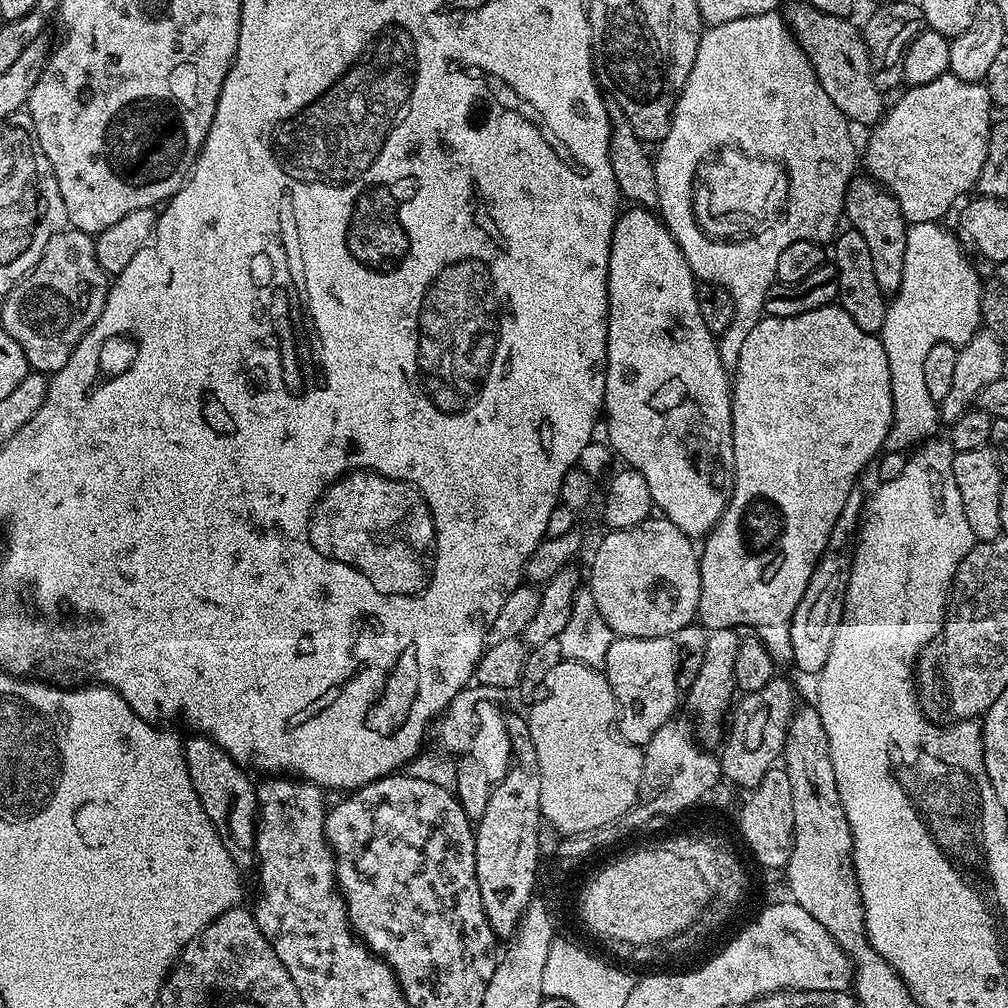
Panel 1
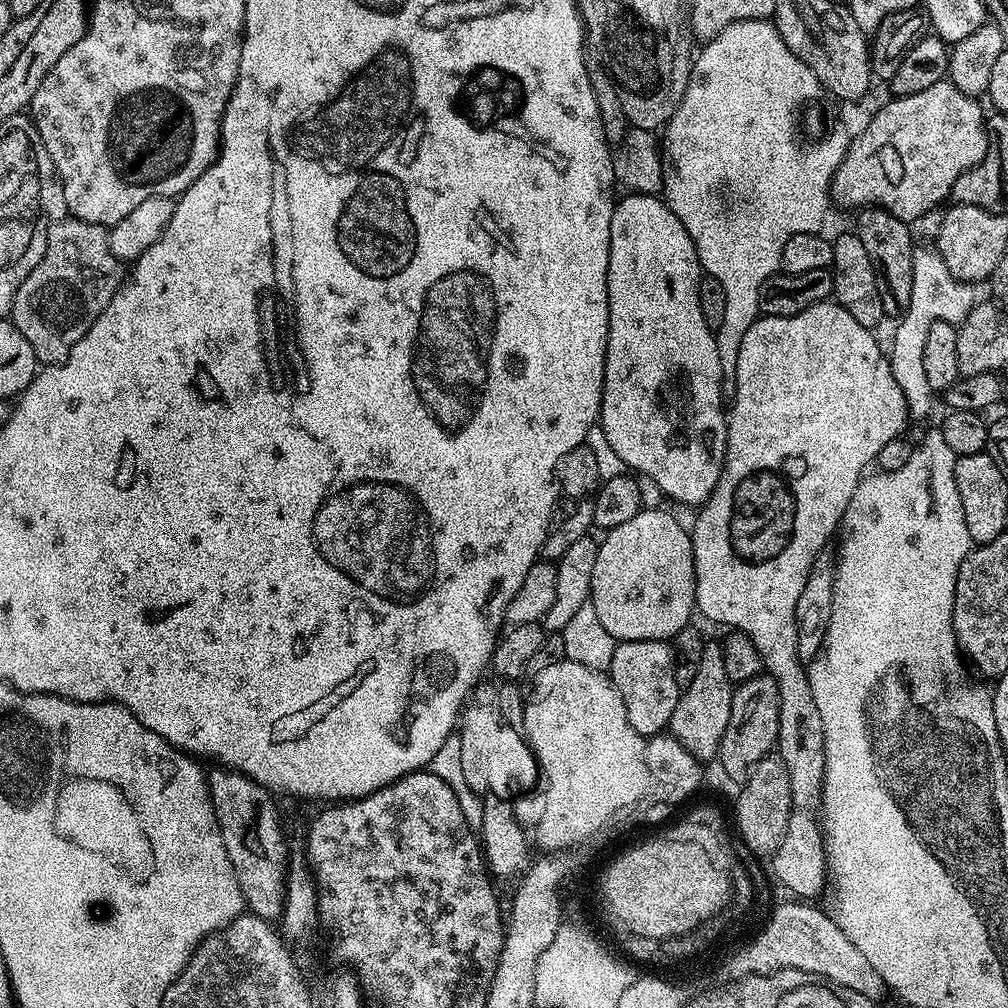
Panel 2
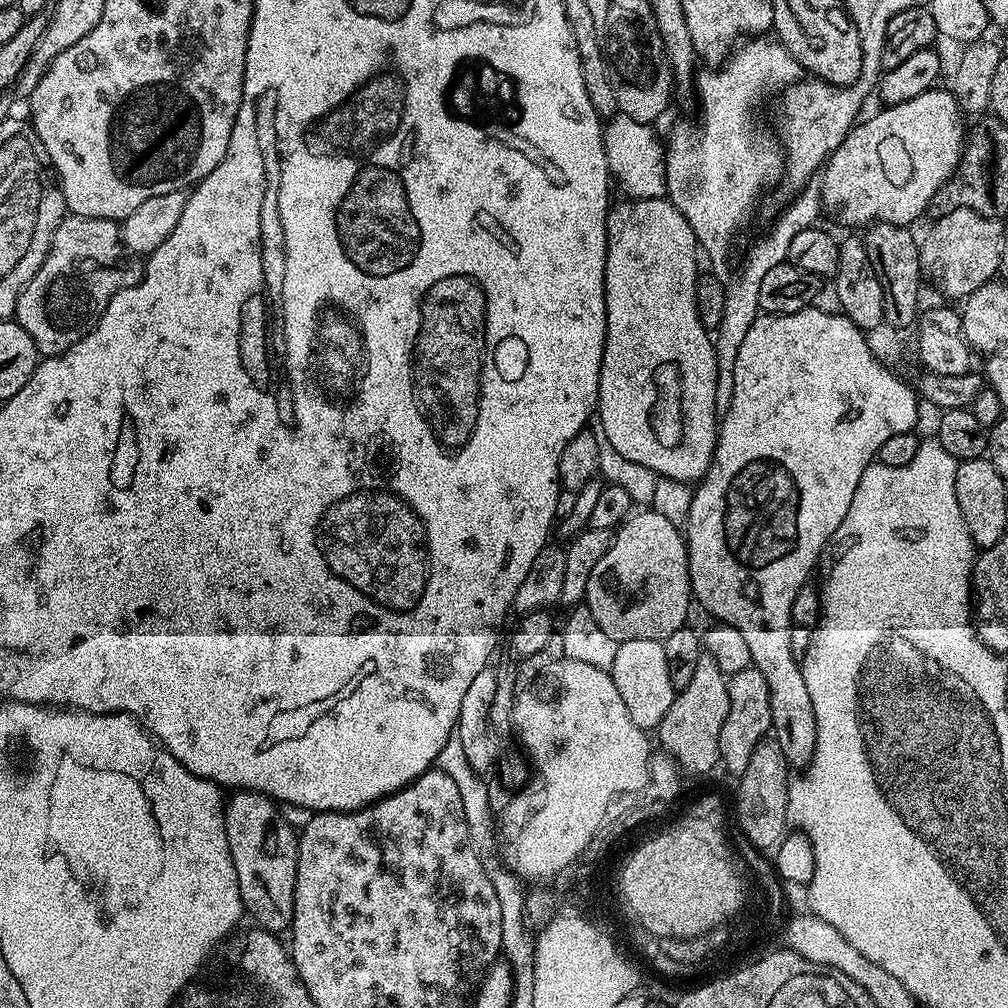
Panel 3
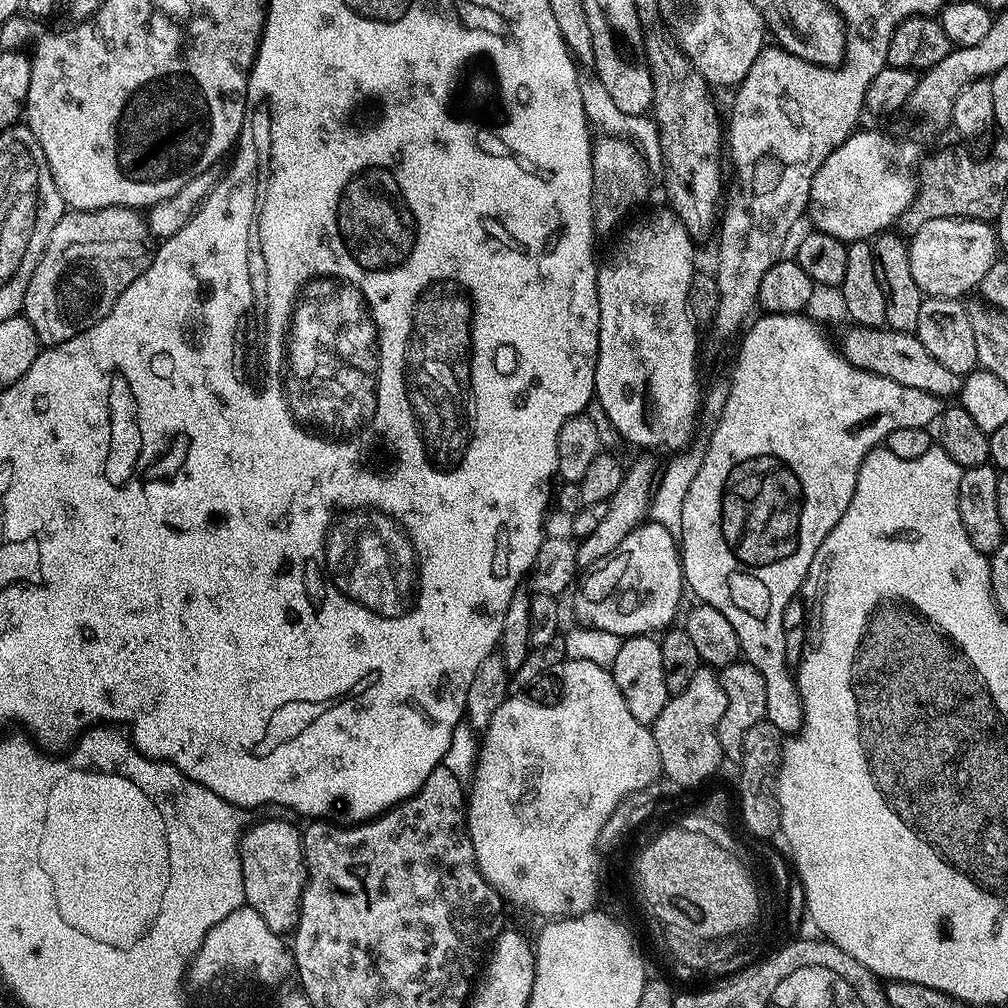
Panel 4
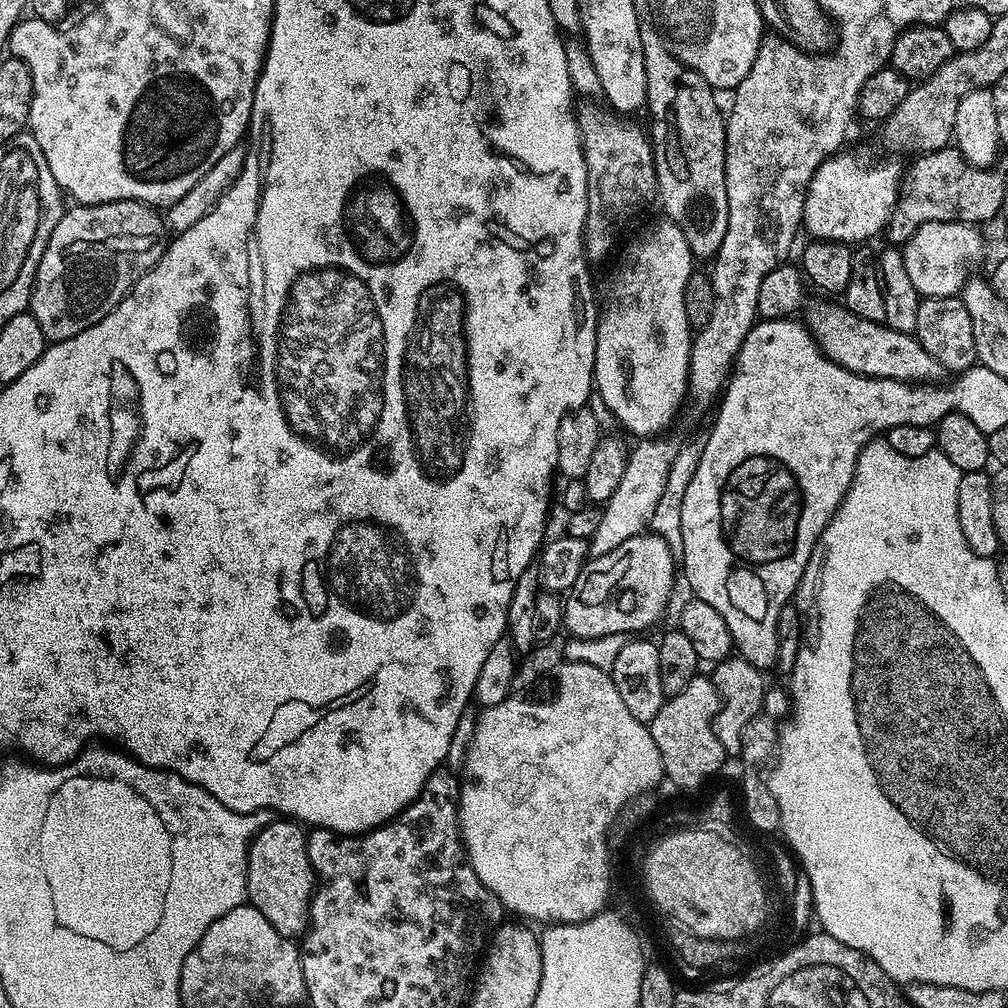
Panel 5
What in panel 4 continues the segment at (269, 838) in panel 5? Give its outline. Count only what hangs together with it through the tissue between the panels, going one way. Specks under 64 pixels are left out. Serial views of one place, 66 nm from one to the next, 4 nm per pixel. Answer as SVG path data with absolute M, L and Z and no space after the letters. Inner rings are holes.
M260 820L240 837L240 861L242 862L242 886L244 904L254 909L258 918L277 934L291 933L300 917L300 899L304 893L304 838L301 829L288 820Z

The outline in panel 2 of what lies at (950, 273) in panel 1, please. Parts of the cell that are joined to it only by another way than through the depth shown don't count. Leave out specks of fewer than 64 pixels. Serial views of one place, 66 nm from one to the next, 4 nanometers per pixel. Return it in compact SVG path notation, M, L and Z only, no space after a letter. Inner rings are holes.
M913 247L914 262L912 285L910 286L910 302L899 317L900 325L892 336L892 352L890 348L890 363L894 382L898 382L898 390L906 400L909 417L928 416L932 412L932 396L934 389L926 382L926 370L922 367L922 350L926 346L926 334L935 324L950 324L959 326L970 314L972 305L977 303L978 296L971 292L969 285L962 280L955 280L946 270L946 262L942 262L935 247Z

